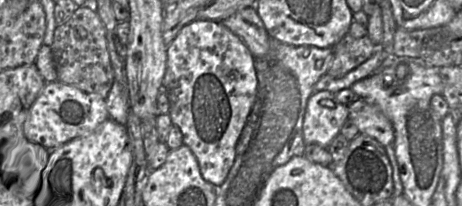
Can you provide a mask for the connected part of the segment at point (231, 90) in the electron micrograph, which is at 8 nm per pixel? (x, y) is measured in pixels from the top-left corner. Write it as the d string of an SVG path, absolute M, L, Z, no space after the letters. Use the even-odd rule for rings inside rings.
M196 19L185 25L167 47L167 64L163 79L163 91L166 92L169 98L169 115L171 117L172 124L180 129L183 136L183 144L189 147L195 155L202 177L206 182L214 186L214 188L217 188L225 181L234 163L236 157L236 144L252 110L252 106L257 95L257 77L254 62L255 57L250 52L249 48L244 44L240 37L223 25L221 21Z

